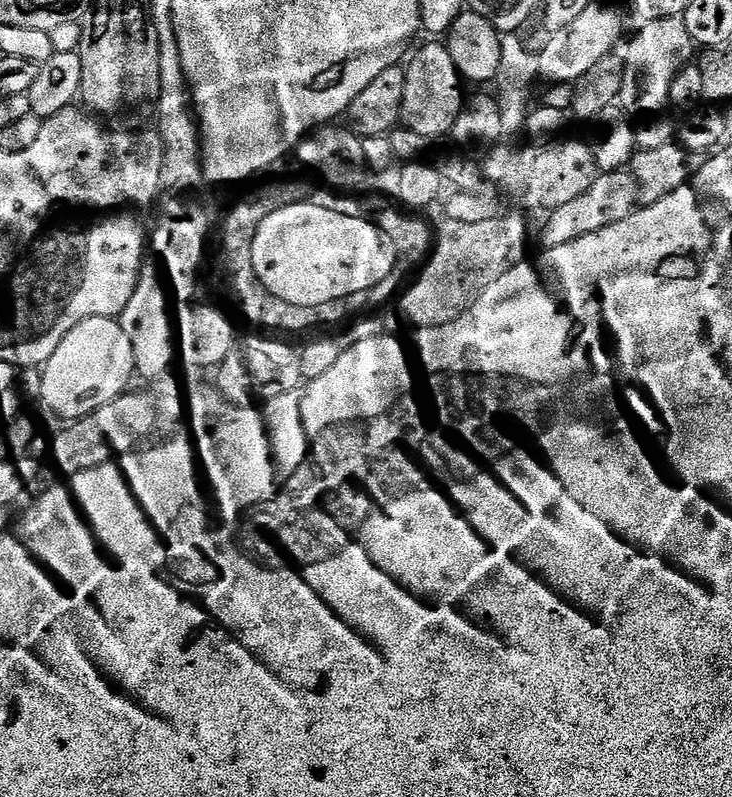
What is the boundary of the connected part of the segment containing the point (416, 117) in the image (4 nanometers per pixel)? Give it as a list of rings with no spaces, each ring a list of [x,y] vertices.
[[[432,44],[424,48],[416,56],[416,65],[406,72],[406,86],[404,87],[403,123],[407,131],[417,132],[425,138],[444,136],[456,127],[456,119],[466,107],[466,95],[460,89],[462,77],[450,58],[447,47]]]

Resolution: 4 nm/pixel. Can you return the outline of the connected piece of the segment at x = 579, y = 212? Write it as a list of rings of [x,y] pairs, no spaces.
[[[621,170],[597,175],[594,186],[585,196],[574,198],[574,202],[566,202],[566,206],[561,208],[551,209],[549,216],[552,217],[544,228],[545,245],[548,248],[557,248],[630,218],[637,211],[636,199],[641,199],[641,196],[641,186],[631,171]]]

